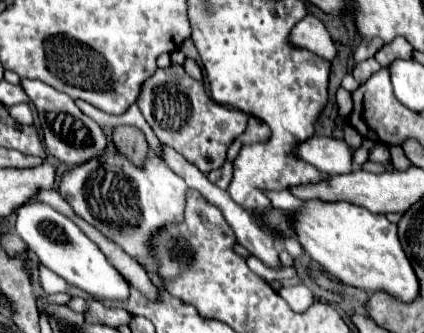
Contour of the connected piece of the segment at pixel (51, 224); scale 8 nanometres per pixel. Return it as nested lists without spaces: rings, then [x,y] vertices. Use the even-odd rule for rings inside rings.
[[[36,200],[20,208],[16,220],[16,232],[28,244],[28,248],[38,256],[42,266],[50,268],[72,286],[78,286],[96,298],[112,298],[112,300],[128,298],[128,282],[120,276],[120,272],[108,262],[108,258],[100,252],[100,248],[68,216],[54,210],[50,204]]]

